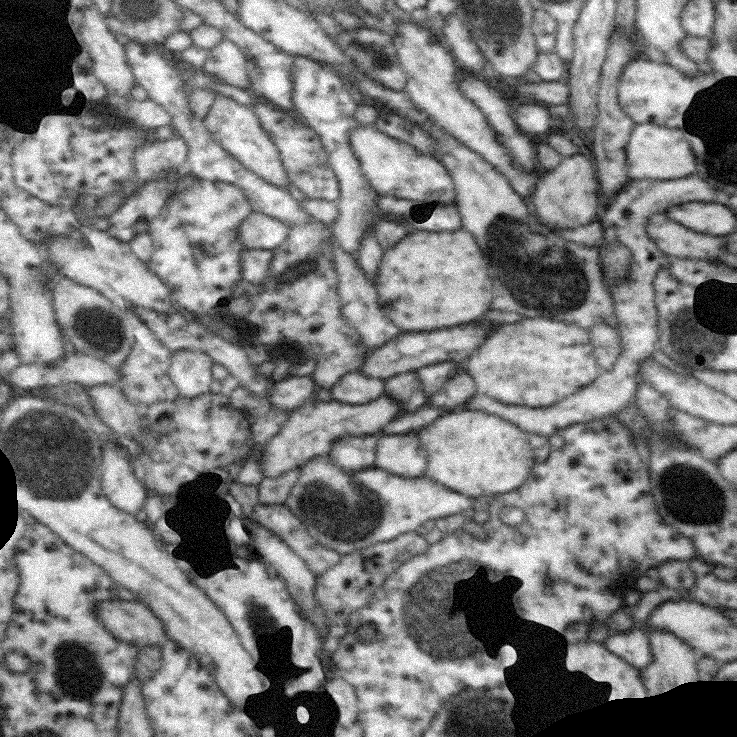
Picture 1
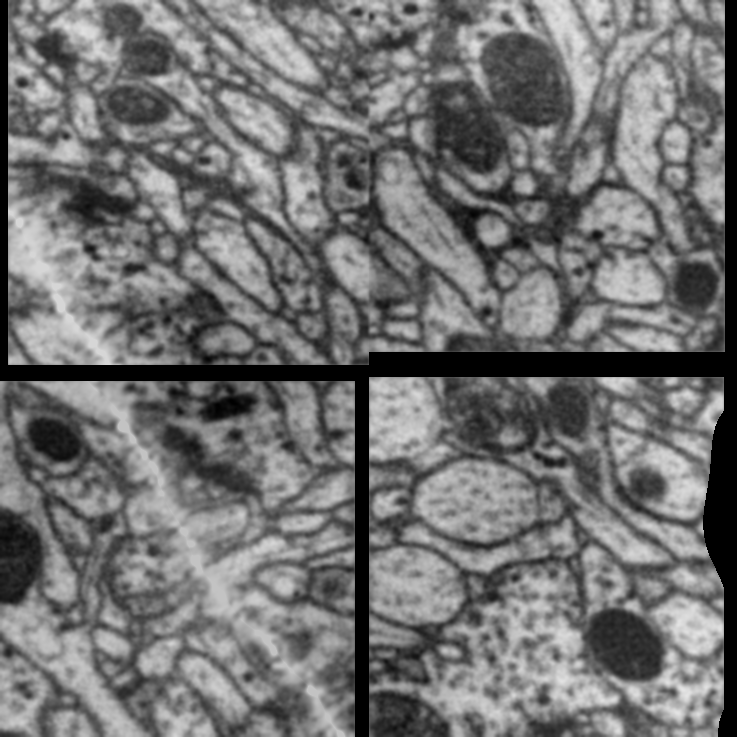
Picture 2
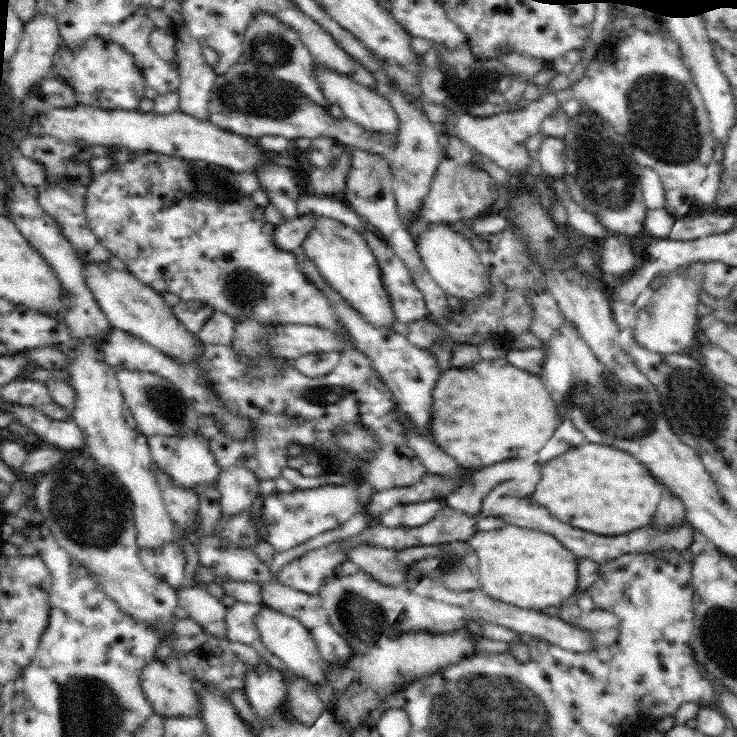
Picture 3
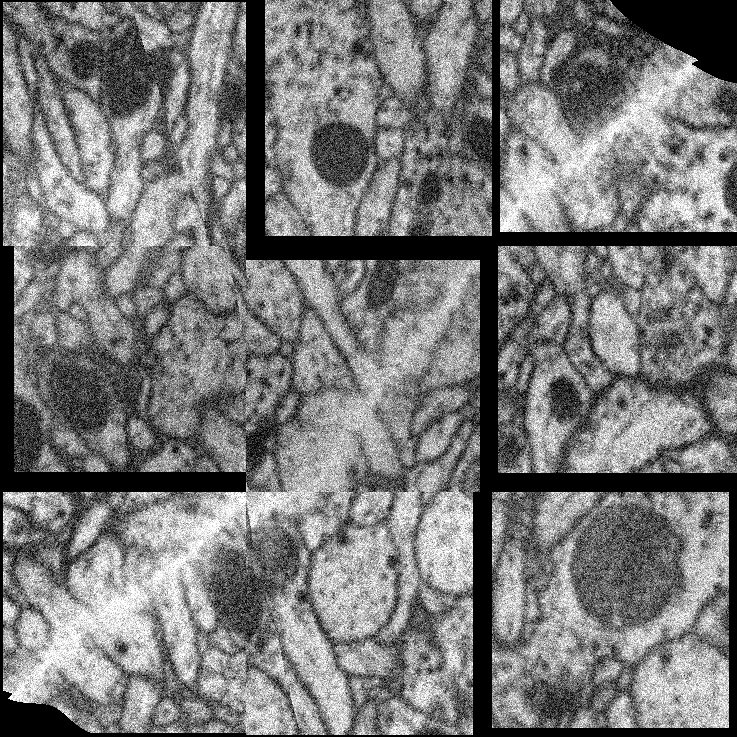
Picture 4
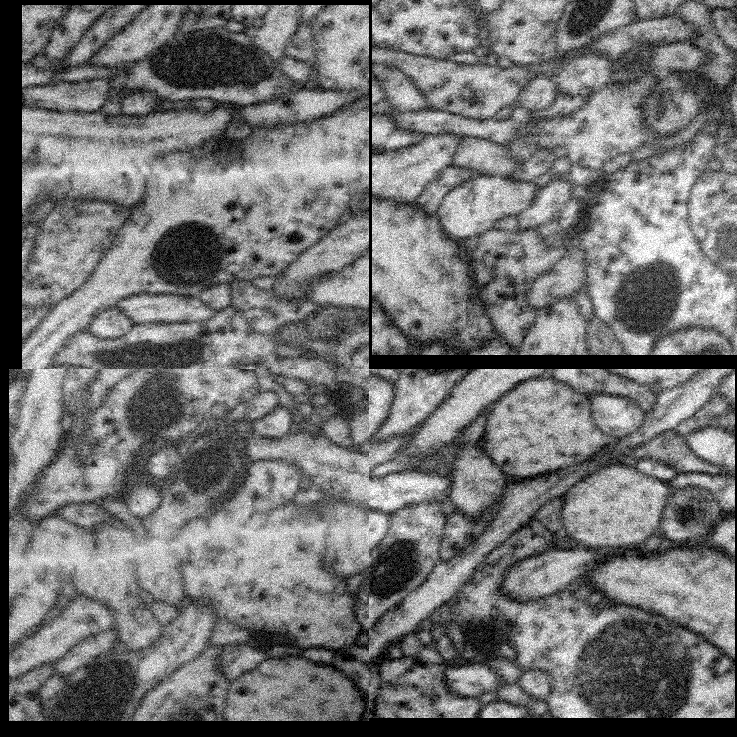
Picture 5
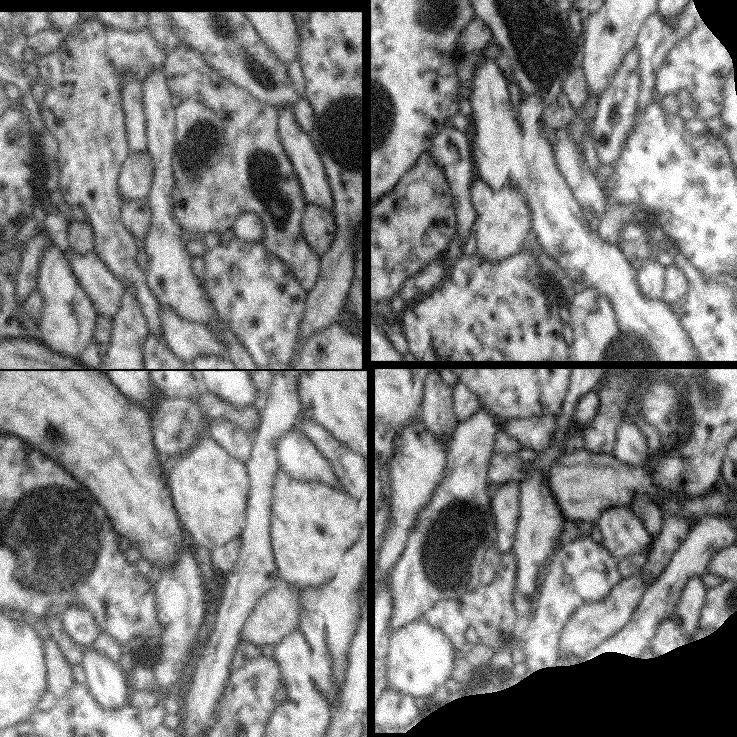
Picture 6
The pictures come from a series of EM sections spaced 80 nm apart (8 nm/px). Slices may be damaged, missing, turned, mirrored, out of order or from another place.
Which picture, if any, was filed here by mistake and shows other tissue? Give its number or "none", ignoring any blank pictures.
none

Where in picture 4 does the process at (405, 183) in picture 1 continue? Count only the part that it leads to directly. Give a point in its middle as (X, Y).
(211, 276)

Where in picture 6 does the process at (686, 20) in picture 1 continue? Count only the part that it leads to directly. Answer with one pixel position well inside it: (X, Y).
(732, 563)

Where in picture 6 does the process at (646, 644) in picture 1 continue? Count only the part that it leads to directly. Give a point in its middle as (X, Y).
(59, 678)

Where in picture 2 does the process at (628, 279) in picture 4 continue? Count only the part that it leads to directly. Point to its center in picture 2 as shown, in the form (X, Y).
(117, 647)

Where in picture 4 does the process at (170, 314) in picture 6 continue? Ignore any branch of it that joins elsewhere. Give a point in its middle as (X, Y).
(452, 399)

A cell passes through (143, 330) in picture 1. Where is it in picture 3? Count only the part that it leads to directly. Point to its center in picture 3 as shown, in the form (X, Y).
(189, 463)

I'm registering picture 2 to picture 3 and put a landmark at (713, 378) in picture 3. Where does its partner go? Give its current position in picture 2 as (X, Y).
(583, 382)

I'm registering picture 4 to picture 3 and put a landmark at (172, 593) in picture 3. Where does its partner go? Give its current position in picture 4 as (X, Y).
(622, 223)

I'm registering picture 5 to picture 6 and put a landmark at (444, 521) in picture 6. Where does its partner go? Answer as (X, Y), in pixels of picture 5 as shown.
(119, 704)

